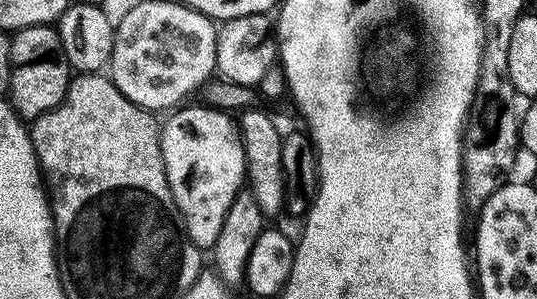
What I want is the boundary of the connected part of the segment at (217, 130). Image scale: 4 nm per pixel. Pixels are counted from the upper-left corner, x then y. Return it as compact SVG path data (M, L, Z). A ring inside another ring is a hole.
M211 107L188 108L173 112L167 118L169 121L163 122L162 159L166 163L168 186L184 217L190 239L201 251L212 251L248 181L248 149L231 112Z

